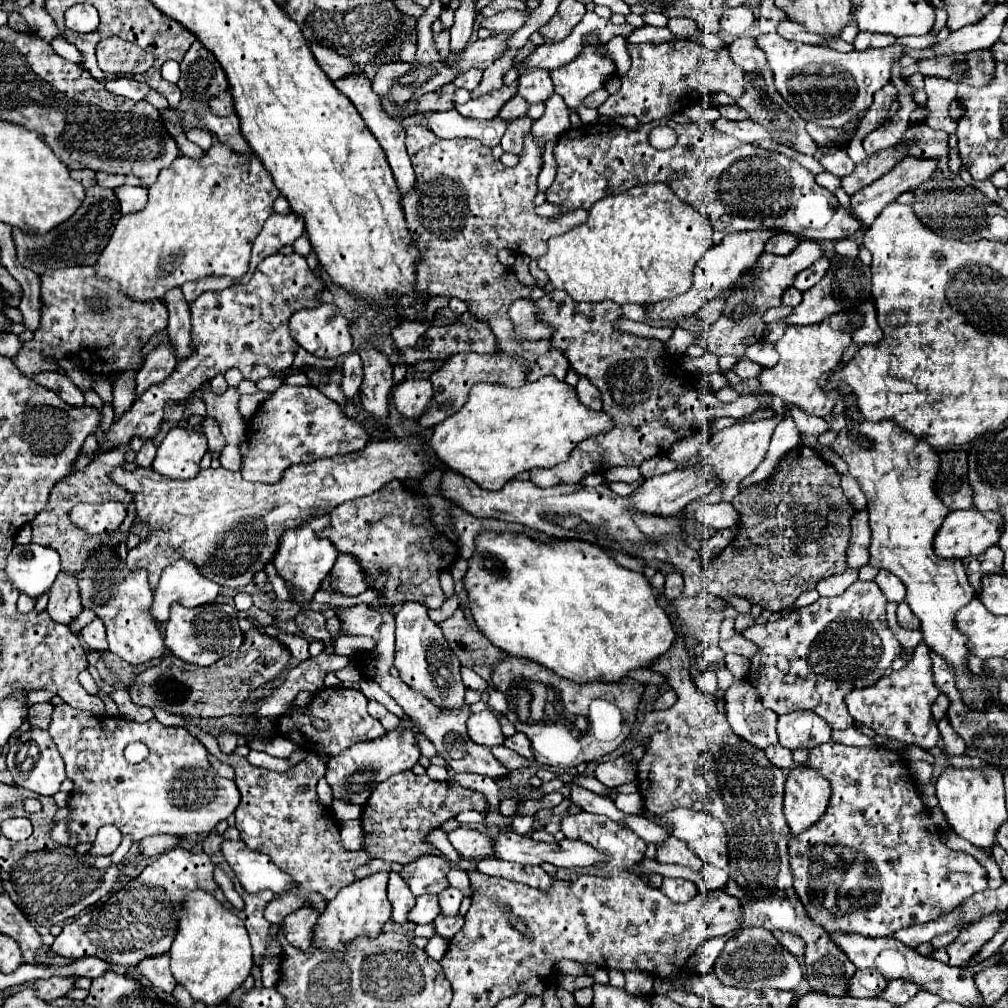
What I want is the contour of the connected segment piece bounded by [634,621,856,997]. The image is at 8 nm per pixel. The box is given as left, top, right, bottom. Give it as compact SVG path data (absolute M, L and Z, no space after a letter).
M676 621L676 633L678 639L672 645L672 649L662 655L662 659L654 661L650 669L662 673L668 677L668 685L676 691L678 701L666 709L666 711L650 711L646 713L640 729L650 729L652 723L666 721L668 731L666 733L638 733L634 747L644 747L644 755L638 761L638 789L644 797L644 805L652 815L664 813L666 809L676 807L688 807L694 811L706 811L718 817L724 823L724 829L728 833L728 883L722 887L724 893L736 897L742 905L742 927L764 927L768 931L780 929L790 931L794 935L800 935L806 943L804 951L804 977L808 979L812 991L832 995L832 997L844 997L848 995L850 979L854 977L854 963L830 941L828 933L818 925L816 921L810 921L810 915L806 913L798 893L794 891L794 877L788 863L788 841L790 841L790 827L786 825L784 813L782 813L782 797L784 797L784 783L786 773L784 769L772 765L766 759L766 753L748 741L742 741L736 733L732 733L726 715L718 713L716 701L712 695L702 693L696 683L690 679L690 659L684 645L684 639L680 637L680 623Z

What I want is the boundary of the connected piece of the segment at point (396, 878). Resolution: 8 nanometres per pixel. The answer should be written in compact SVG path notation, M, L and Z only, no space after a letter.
M394 871L390 873L390 881L388 881L388 899L392 903L392 921L406 925L408 913L416 905L416 897L410 893L406 881Z

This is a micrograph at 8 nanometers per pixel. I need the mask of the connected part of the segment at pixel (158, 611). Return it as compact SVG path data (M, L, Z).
M178 559L162 571L160 585L154 591L154 619L158 623L168 621L172 603L182 603L184 607L198 607L204 603L212 603L218 593L220 585L204 577L194 561Z

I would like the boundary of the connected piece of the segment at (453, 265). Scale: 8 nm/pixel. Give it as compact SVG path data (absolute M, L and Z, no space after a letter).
M410 125L406 127L406 149L412 161L412 167L418 177L418 189L410 193L410 197L402 199L402 209L406 215L406 225L412 235L414 247L420 251L420 259L416 263L416 283L414 291L416 293L426 293L430 297L442 295L442 297L458 297L468 305L468 311L472 317L478 321L484 321L496 335L498 348L506 353L510 349L516 349L520 357L524 357L530 365L528 379L540 379L546 375L554 375L556 379L564 379L570 363L558 349L550 347L548 341L523 341L514 343L513 325L508 319L508 307L516 299L536 299L542 297L542 289L538 287L524 287L516 277L512 269L506 269L502 263L498 263L496 253L500 249L510 249L519 254L528 255L532 259L538 260L547 251L547 241L554 235L560 235L566 229L572 229L586 221L588 213L584 209L574 209L568 211L560 217L540 217L534 213L534 197L538 193L536 189L536 177L542 169L542 149L532 141L530 133L526 135L526 145L524 153L519 156L518 165L508 169L500 165L500 161L492 159L490 149L486 149L480 141L474 139L450 139L444 141L436 137L430 129L424 125Z

